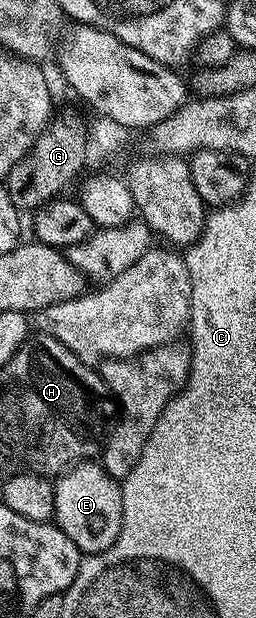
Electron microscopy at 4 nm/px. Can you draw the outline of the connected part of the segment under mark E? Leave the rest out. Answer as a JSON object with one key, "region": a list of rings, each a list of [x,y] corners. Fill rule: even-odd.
{"region":[[[77,462],[56,477],[55,510],[57,527],[75,542],[82,554],[105,552],[116,542],[123,526],[123,498],[118,480],[97,462]]]}

